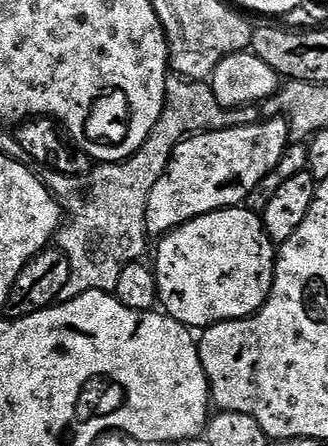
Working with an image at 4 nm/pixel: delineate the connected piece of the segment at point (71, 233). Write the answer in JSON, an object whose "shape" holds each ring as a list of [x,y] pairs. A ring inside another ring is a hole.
{"shape":[[[171,75],[167,78],[167,105],[163,108],[161,119],[153,127],[152,133],[130,158],[118,164],[102,164],[95,167],[93,179],[85,189],[67,189],[69,222],[60,226],[55,236],[56,248],[62,250],[70,263],[69,282],[58,296],[58,302],[69,302],[78,295],[87,291],[101,290],[102,293],[112,293],[117,287],[121,271],[124,267],[134,261],[140,260],[144,255],[149,242],[147,224],[145,223],[145,210],[148,206],[149,194],[157,185],[161,175],[165,175],[169,159],[173,151],[187,137],[195,137],[198,133],[211,133],[215,129],[232,129],[242,125],[255,125],[261,120],[261,109],[259,105],[245,105],[241,109],[227,109],[213,95],[210,84],[202,81],[184,80],[180,76]],[[89,197],[89,207],[71,207],[73,201],[85,201]]]}

